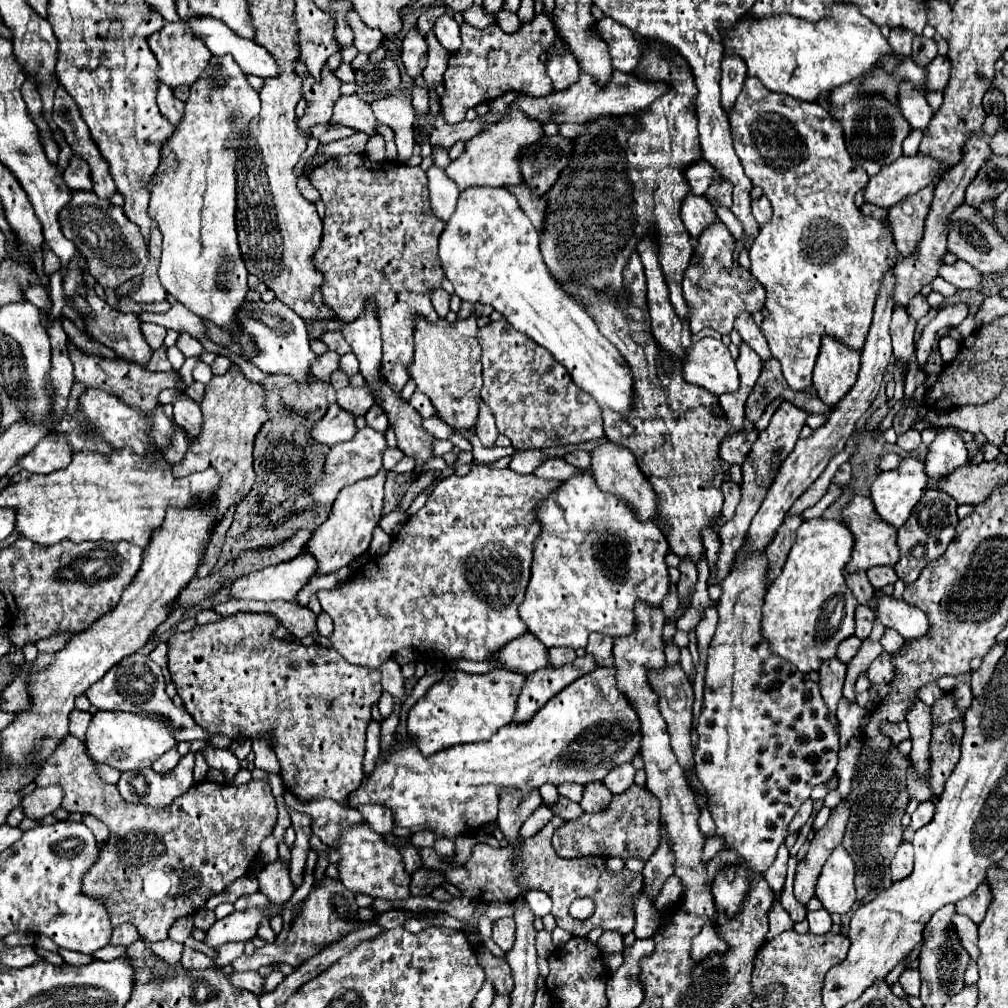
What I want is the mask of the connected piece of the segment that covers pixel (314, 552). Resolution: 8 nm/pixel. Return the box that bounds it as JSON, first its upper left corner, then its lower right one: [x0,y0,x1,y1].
[306,469,386,577]

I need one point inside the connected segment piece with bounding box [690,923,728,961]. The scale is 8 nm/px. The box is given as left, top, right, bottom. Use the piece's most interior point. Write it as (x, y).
(706, 941)

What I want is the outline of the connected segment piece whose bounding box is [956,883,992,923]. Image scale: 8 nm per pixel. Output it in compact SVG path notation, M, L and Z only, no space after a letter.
M980 883L972 895L956 901L956 913L970 917L974 923L980 923L986 915L990 899L992 899L992 891L988 883Z

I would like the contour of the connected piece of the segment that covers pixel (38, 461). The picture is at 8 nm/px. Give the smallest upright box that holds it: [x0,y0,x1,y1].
[18,435,72,473]

